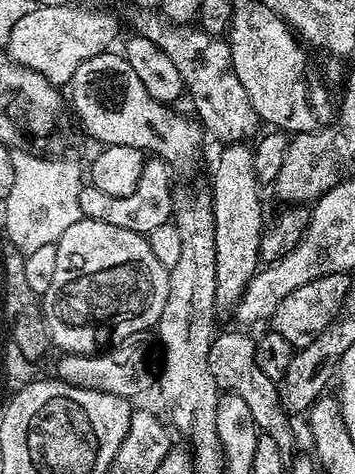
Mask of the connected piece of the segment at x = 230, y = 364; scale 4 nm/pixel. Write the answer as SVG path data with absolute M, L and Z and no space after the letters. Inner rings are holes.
M234 331L222 334L219 332L209 345L207 365L210 367L217 390L241 396L254 418L255 425L262 433L265 432L268 437L274 439L274 443L278 443L278 451L281 451L285 458L289 458L295 452L291 418L281 407L277 382L263 374L254 359L255 350L255 338L252 335Z

